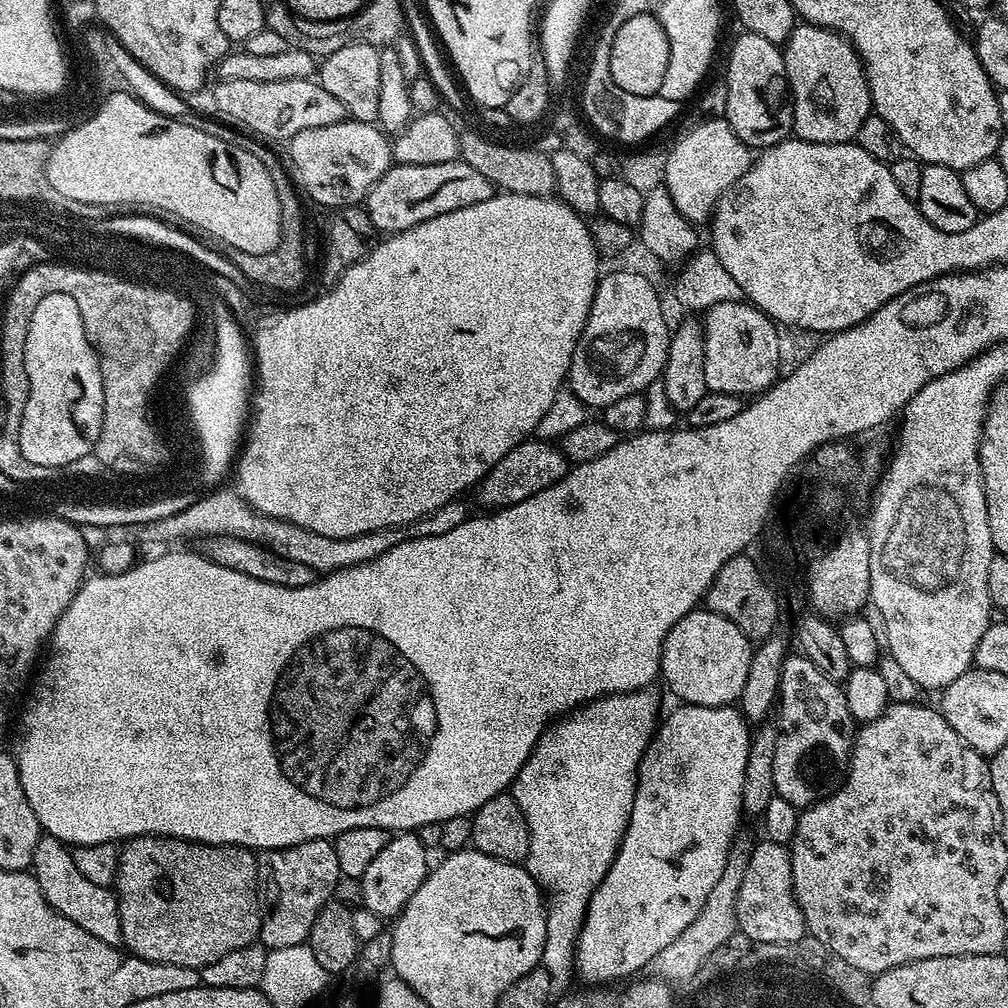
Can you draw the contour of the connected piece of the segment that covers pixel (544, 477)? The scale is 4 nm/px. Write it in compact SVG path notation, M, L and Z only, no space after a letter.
M539 438L523 440L510 454L506 454L480 479L474 489L474 495L485 504L485 509L495 510L514 506L518 502L526 502L526 498L534 498L546 486L554 486L570 467L570 462L564 457L555 443Z

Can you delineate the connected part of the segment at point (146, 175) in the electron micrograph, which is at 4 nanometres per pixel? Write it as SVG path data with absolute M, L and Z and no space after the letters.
M128 96L109 102L104 112L94 114L85 124L61 135L52 144L48 159L50 186L58 195L84 205L145 204L169 212L185 225L201 227L215 237L249 254L266 254L278 246L280 237L278 195L262 162L238 146L188 126L182 119L155 113L132 104Z

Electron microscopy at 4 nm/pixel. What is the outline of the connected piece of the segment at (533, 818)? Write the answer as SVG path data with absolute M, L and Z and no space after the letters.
M652 690L616 692L613 696L581 704L575 712L559 717L545 728L510 789L530 830L530 850L526 861L528 873L547 893L548 921L542 966L550 974L553 989L560 990L574 980L576 939L584 925L590 898L602 878L606 878L606 870L614 862L616 851L626 834L630 812L634 810L640 759L656 735L659 712L660 700Z

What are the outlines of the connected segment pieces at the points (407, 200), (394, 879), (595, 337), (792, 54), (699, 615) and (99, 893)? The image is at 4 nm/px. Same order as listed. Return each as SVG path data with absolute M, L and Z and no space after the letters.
M457 158L441 164L398 164L393 163L386 174L369 190L366 197L368 221L376 227L377 233L395 234L405 232L422 222L430 222L430 218L438 218L438 214L450 214L454 210L462 210L462 206L474 206L474 202L486 202L486 198L494 195L494 185L482 178L474 166L465 164Z
M400 830L395 833L382 848L366 869L366 874L359 878L362 886L363 907L369 908L374 914L383 918L395 918L414 898L414 890L422 886L422 882L428 877L430 863L428 864L430 850L412 830Z
M612 272L601 275L596 281L594 302L586 318L586 326L578 338L574 358L570 362L567 387L589 410L609 408L626 394L643 393L652 383L661 379L664 363L668 357L670 324L664 321L664 308L656 288L640 272Z
M800 22L790 34L790 38L784 41L782 51L788 87L792 89L792 131L795 139L815 144L847 144L855 141L858 130L862 130L862 122L866 122L873 107L870 86L864 73L864 62L852 49L852 43L845 36L831 32L829 28Z
M697 610L678 618L673 629L662 644L660 659L660 676L668 683L668 688L677 696L677 701L694 706L710 706L711 708L727 708L735 705L742 694L742 686L746 683L746 674L750 674L750 658L754 651L753 641L749 640L734 622L722 618L722 614L714 614L707 610Z
M41 835L38 846L34 846L30 871L36 877L46 902L50 902L50 906L54 906L58 914L70 918L70 922L82 926L82 930L94 934L94 938L102 942L115 945L121 943L120 901L116 899L115 891L111 887L94 886L90 878L85 878L78 870L78 866L74 866L69 845L53 836Z

